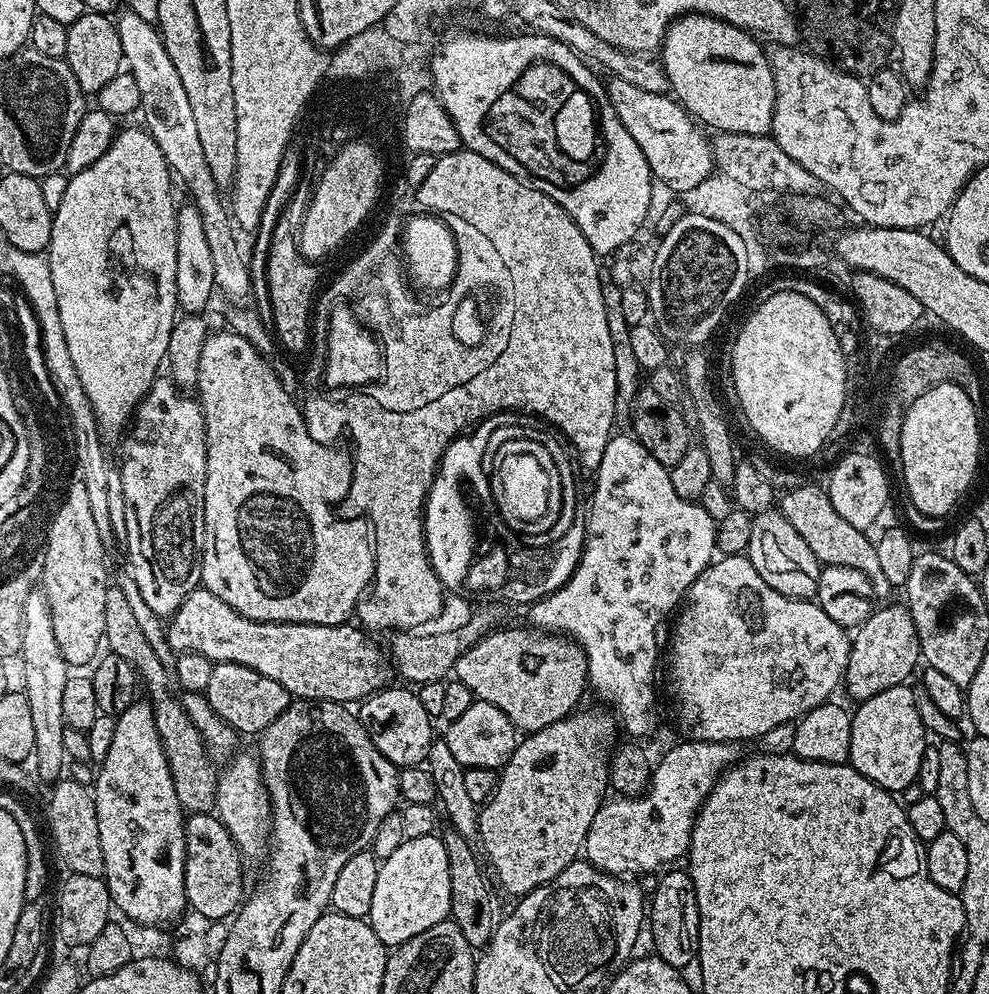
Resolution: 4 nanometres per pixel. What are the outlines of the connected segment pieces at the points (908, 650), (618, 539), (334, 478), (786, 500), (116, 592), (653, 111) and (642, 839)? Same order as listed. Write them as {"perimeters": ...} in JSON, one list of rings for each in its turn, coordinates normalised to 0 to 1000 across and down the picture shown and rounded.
{"perimeters":[[[[904,607],[887,611],[860,641],[861,653],[857,659],[851,692],[862,700],[862,705],[879,704],[884,702],[884,698],[892,698],[892,694],[915,687],[919,683],[917,680],[925,674],[926,667],[931,667],[930,643],[922,619],[913,607]]],[[[620,438],[619,443],[613,449],[613,457],[609,457],[609,465],[601,473],[603,479],[603,492],[599,495],[599,508],[595,511],[595,532],[588,536],[590,551],[586,555],[586,564],[578,574],[574,585],[558,595],[555,600],[541,605],[533,613],[537,631],[542,634],[549,634],[567,640],[573,640],[582,645],[590,656],[595,667],[595,686],[598,695],[603,695],[612,704],[614,711],[621,717],[626,731],[631,732],[639,740],[651,740],[663,728],[663,671],[667,668],[667,635],[671,627],[680,623],[681,617],[689,611],[690,605],[695,601],[698,590],[714,573],[716,568],[721,566],[725,558],[724,533],[725,525],[720,523],[708,505],[686,501],[681,493],[681,485],[677,485],[677,474],[649,450],[638,438]]],[[[234,332],[226,334],[215,333],[207,342],[207,348],[204,350],[203,363],[200,367],[200,380],[198,390],[200,391],[200,401],[202,410],[206,414],[206,436],[208,437],[208,493],[206,494],[206,560],[204,561],[204,569],[202,570],[202,582],[204,591],[212,594],[212,598],[216,598],[220,602],[224,602],[224,606],[229,606],[229,610],[233,610],[237,614],[241,614],[241,618],[245,618],[254,624],[265,624],[269,628],[347,628],[359,617],[361,608],[364,607],[366,601],[373,595],[376,578],[380,572],[380,552],[378,550],[377,540],[374,538],[374,528],[371,522],[364,523],[343,523],[336,516],[336,507],[344,507],[347,503],[353,502],[352,494],[356,488],[356,469],[357,462],[351,454],[348,455],[344,449],[327,447],[326,445],[317,445],[317,441],[313,441],[313,437],[307,428],[307,416],[300,399],[296,395],[291,394],[282,382],[278,369],[241,335]]],[[[812,487],[794,496],[788,502],[787,511],[808,535],[830,568],[858,569],[859,572],[871,573],[881,584],[885,603],[894,606],[903,601],[901,598],[904,598],[904,593],[902,587],[894,580],[885,546],[877,541],[873,532],[861,529],[843,513],[836,494],[830,488]]],[[[110,590],[107,594],[105,644],[108,655],[112,659],[127,662],[127,666],[131,666],[145,695],[146,692],[150,695],[148,703],[154,710],[156,728],[160,730],[162,745],[172,771],[172,781],[176,783],[176,795],[180,798],[180,807],[186,812],[187,818],[217,818],[218,800],[220,799],[219,770],[210,760],[200,730],[196,730],[196,726],[192,726],[192,718],[188,718],[185,707],[174,701],[175,689],[172,687],[171,671],[162,665],[160,658],[156,658],[156,650],[152,650],[152,646],[148,646],[148,638],[144,638],[144,633],[140,630],[140,625],[135,623],[126,599],[117,590]]],[[[619,76],[613,88],[625,119],[629,119],[629,127],[633,127],[633,131],[637,131],[637,139],[645,143],[645,151],[653,155],[660,178],[677,187],[679,194],[702,191],[702,187],[721,176],[717,138],[712,138],[713,130],[689,107],[687,101],[670,93],[657,95],[657,91],[649,91],[627,76]]],[[[699,742],[693,745],[681,749],[668,763],[667,770],[665,767],[660,772],[659,784],[649,801],[616,804],[601,819],[588,857],[605,876],[628,883],[647,883],[643,881],[666,878],[683,870],[679,868],[695,858],[704,818],[734,774],[745,768],[746,760],[745,749],[740,746],[731,748]]]]}

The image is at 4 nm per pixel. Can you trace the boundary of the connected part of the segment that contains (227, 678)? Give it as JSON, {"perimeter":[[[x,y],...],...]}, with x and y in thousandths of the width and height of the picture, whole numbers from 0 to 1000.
{"perimeter":[[[215,667],[212,674],[212,690],[208,690],[205,699],[209,700],[216,718],[220,718],[220,722],[228,724],[243,738],[266,736],[289,715],[293,707],[291,696],[281,690],[277,682],[269,682],[269,678],[261,678],[261,674],[253,674],[240,668]]]}

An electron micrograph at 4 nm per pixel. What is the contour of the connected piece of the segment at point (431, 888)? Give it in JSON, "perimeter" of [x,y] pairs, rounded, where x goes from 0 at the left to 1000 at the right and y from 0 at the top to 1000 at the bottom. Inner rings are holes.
{"perimeter":[[[444,840],[408,845],[394,863],[390,863],[382,875],[382,888],[378,890],[378,907],[374,911],[374,927],[378,940],[390,952],[408,950],[415,944],[435,936],[443,928],[454,925],[457,916],[455,907],[455,867],[451,863],[451,851]]]}

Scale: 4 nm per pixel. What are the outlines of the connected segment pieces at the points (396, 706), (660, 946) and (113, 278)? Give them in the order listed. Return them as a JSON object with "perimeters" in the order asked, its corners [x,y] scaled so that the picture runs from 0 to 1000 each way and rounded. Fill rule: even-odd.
{"perimeters":[[[[393,690],[373,700],[371,704],[363,709],[362,719],[370,738],[374,738],[374,746],[378,746],[378,751],[382,751],[382,759],[386,759],[386,763],[390,763],[394,768],[400,770],[401,774],[419,773],[428,770],[430,768],[429,764],[437,757],[439,721],[431,718],[431,713],[427,710],[424,699],[416,691],[404,691],[408,692]]],[[[684,875],[672,876],[666,882],[668,885],[664,887],[663,894],[657,897],[657,912],[653,922],[657,927],[657,934],[659,930],[662,961],[677,972],[692,976],[695,970],[703,971],[708,961],[708,916],[700,882],[692,875],[679,876]]],[[[142,127],[140,129],[122,128],[118,132],[111,151],[107,151],[107,155],[103,155],[103,159],[99,159],[95,167],[76,174],[70,180],[67,195],[63,195],[63,203],[55,210],[53,238],[47,251],[47,261],[51,270],[51,279],[55,282],[55,293],[59,298],[60,319],[63,320],[63,332],[67,336],[71,359],[75,363],[79,380],[83,382],[83,389],[87,392],[87,397],[94,408],[101,438],[105,441],[117,438],[120,440],[130,430],[138,409],[152,392],[154,385],[163,377],[164,367],[169,363],[169,348],[173,332],[180,321],[178,281],[176,280],[177,274],[180,273],[180,239],[178,238],[180,201],[174,198],[174,183],[176,184],[176,177],[171,170],[171,165],[153,135]]]]}

